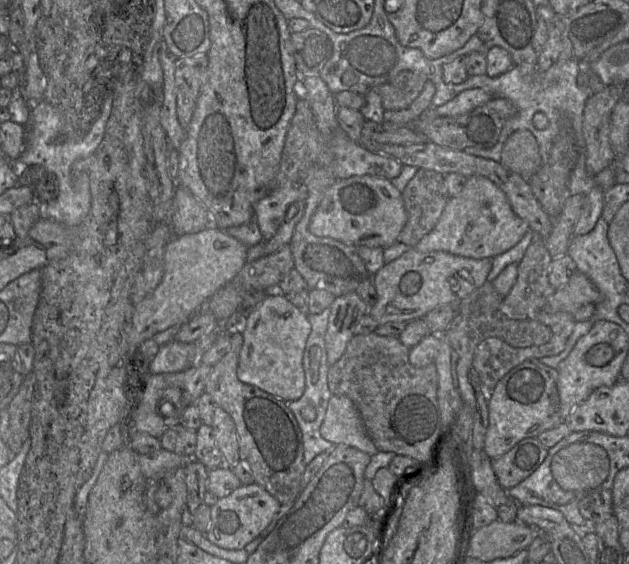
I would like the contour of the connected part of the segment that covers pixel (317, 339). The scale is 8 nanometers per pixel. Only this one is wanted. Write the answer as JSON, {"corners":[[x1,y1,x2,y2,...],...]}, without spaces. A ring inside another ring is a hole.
{"corners":[[329,309,318,314,307,313,311,324,311,332,306,342,306,348,303,354,303,368,305,372,305,391,303,395,294,401,286,402,289,409,293,412,299,424,304,449,304,463,307,465,317,455,330,452,335,446,333,443,325,440,320,434,320,426,324,420,326,409,330,398,334,395,328,387,329,363,327,360,327,351,325,346,325,334,328,326]]}

